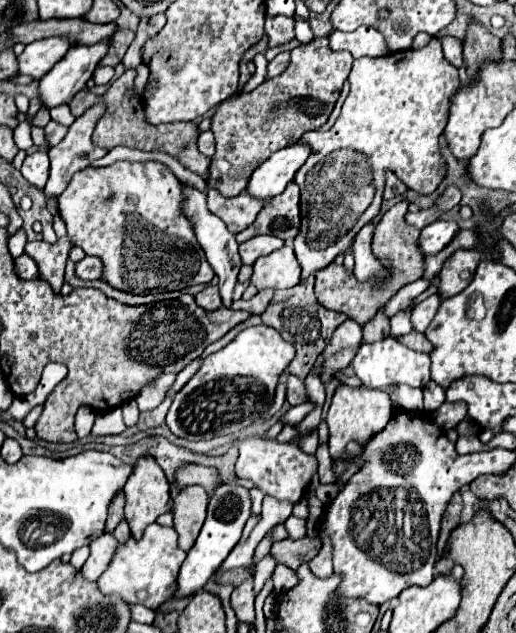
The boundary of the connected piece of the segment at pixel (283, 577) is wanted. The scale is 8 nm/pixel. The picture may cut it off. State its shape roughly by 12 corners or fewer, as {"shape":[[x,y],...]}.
{"shape":[[276,566],[274,592],[286,592],[298,584],[288,566]]}

